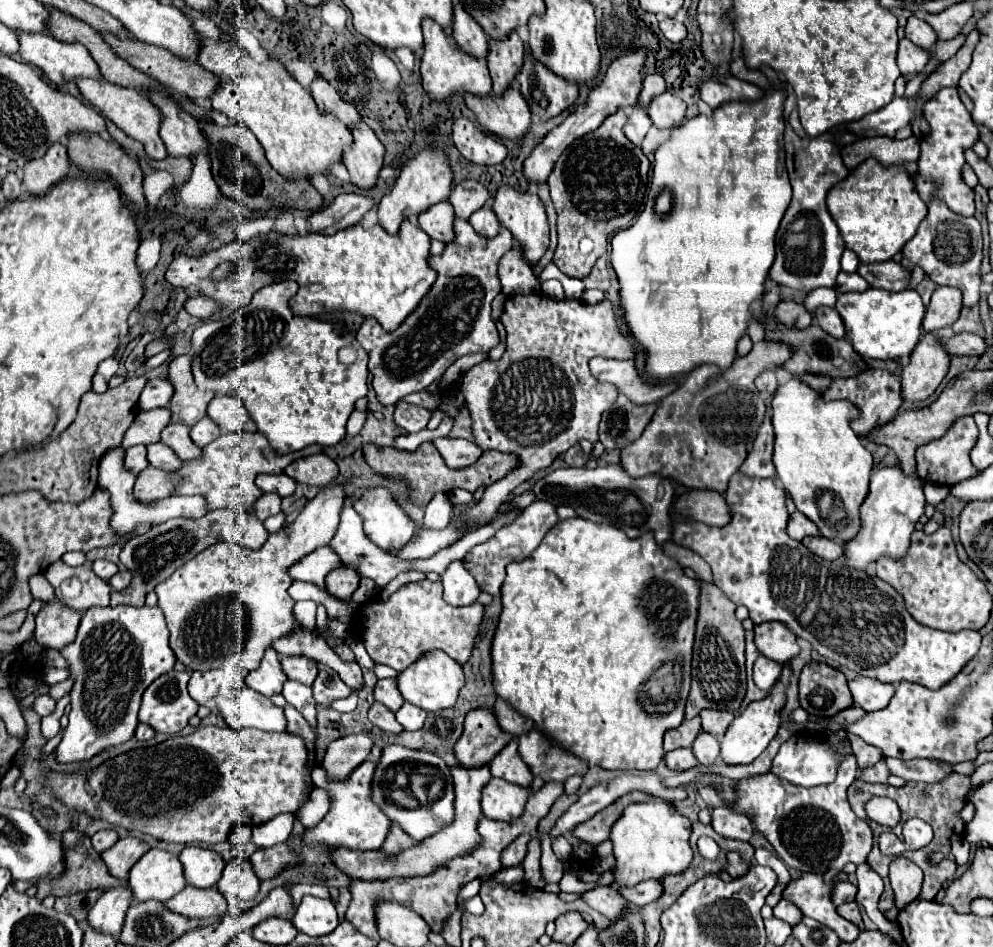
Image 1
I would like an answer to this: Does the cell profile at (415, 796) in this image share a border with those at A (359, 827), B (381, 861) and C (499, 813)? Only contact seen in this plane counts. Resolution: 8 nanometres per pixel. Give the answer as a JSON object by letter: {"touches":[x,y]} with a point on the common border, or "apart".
{"A":{"touches":[374,800]},"B":{"touches":[454,807]},"C":"apart"}

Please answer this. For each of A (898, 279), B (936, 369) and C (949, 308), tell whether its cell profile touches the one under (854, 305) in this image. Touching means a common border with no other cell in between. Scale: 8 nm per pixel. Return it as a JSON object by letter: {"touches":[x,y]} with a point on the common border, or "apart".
{"A":{"touches":[888,290]},"B":{"touches":[913,347]},"C":{"touches":[923,317]}}

